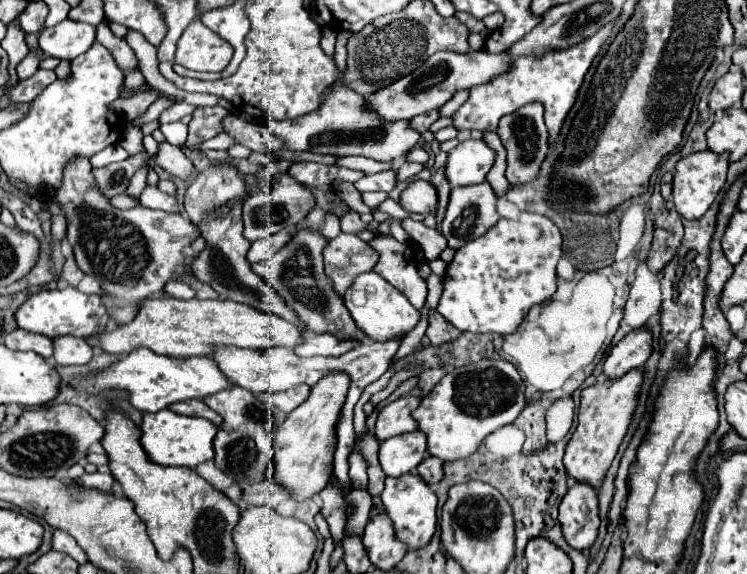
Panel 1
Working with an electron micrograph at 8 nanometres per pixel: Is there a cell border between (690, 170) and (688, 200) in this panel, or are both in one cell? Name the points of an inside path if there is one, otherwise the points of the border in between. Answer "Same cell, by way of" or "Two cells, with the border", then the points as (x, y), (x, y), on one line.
Same cell, by way of (697, 195)

